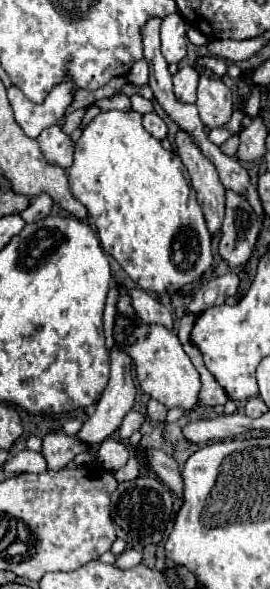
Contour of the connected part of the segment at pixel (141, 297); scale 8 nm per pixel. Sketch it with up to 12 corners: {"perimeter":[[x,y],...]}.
{"perimeter":[[126,286],[136,316],[172,330],[170,312],[146,290]]}

